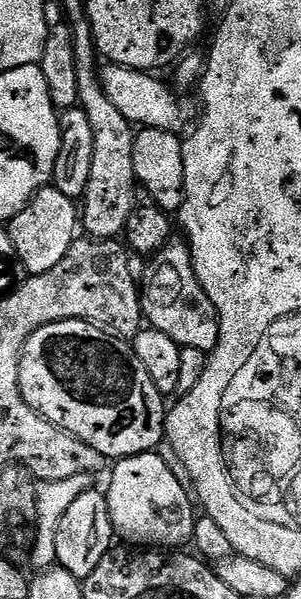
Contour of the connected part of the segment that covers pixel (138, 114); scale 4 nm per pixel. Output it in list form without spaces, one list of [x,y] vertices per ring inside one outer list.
[[[109,63],[103,64],[100,72],[104,95],[108,95],[110,102],[116,106],[116,111],[120,111],[120,115],[124,115],[124,119],[128,119],[131,125],[181,134],[182,128],[195,120],[193,103],[188,98],[181,97],[177,88],[169,89],[160,78],[149,77],[149,72]]]

